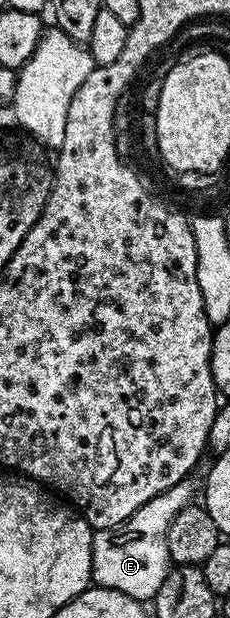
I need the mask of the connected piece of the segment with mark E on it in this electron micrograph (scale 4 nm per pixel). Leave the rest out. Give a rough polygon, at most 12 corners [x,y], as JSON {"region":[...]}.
{"region":[[189,478],[128,521],[94,532],[90,577],[153,600],[172,564],[166,534]]}

